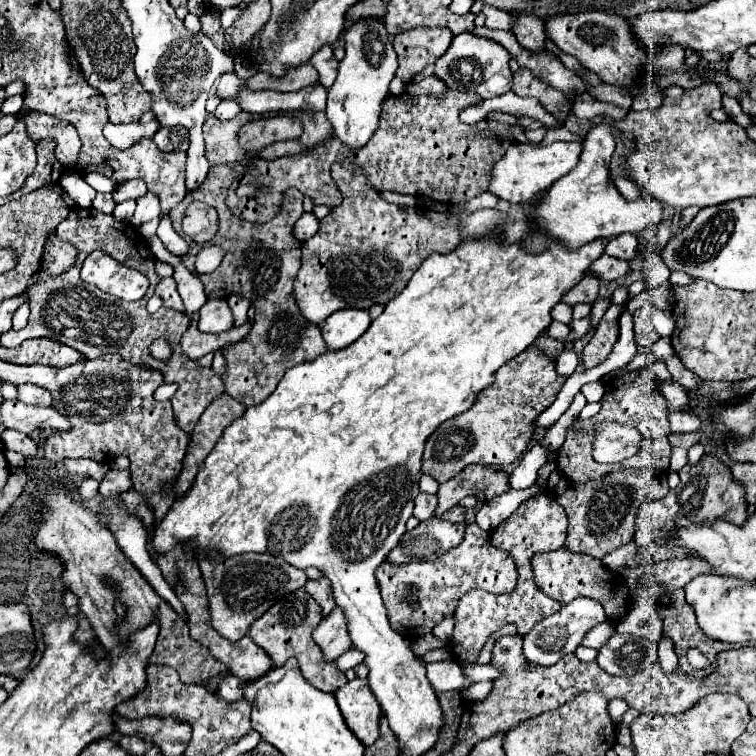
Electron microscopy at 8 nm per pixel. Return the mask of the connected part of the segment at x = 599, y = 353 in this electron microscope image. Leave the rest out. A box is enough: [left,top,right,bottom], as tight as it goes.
[583,304,625,368]

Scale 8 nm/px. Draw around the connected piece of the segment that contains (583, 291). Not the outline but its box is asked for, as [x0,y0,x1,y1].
[563,274,599,306]

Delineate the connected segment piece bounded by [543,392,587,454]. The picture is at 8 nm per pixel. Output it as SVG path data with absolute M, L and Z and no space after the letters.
M579 392L579 394L575 396L575 400L571 402L569 410L567 410L553 426L547 428L547 432L545 432L545 436L543 436L543 448L547 450L547 454L551 454L551 452L555 452L555 450L561 448L563 438L565 438L565 430L575 422L575 418L579 416L579 412L583 410L585 404L587 404L587 402L585 402L583 394Z

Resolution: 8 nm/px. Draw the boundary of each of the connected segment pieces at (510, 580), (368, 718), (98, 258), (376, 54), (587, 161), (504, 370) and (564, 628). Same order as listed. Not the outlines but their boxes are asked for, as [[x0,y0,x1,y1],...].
[[375,522,517,638],[335,678,383,746],[81,250,149,300],[325,20,397,148],[537,124,663,250],[423,344,567,482],[525,598,605,666]]

